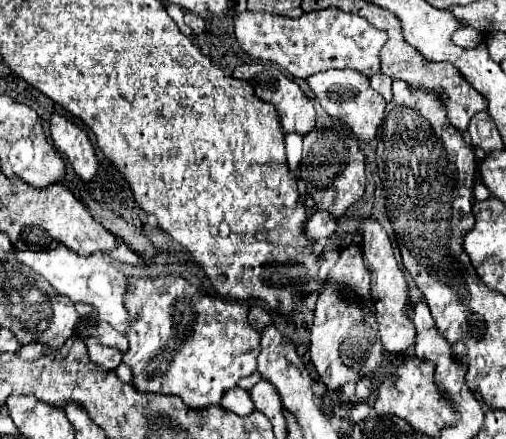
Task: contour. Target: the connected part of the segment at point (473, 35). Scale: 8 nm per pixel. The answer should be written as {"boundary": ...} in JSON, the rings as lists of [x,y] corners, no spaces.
{"boundary":[[[471,26],[459,28],[453,35],[452,41],[463,48],[472,48],[480,42],[482,34],[478,34]]]}

